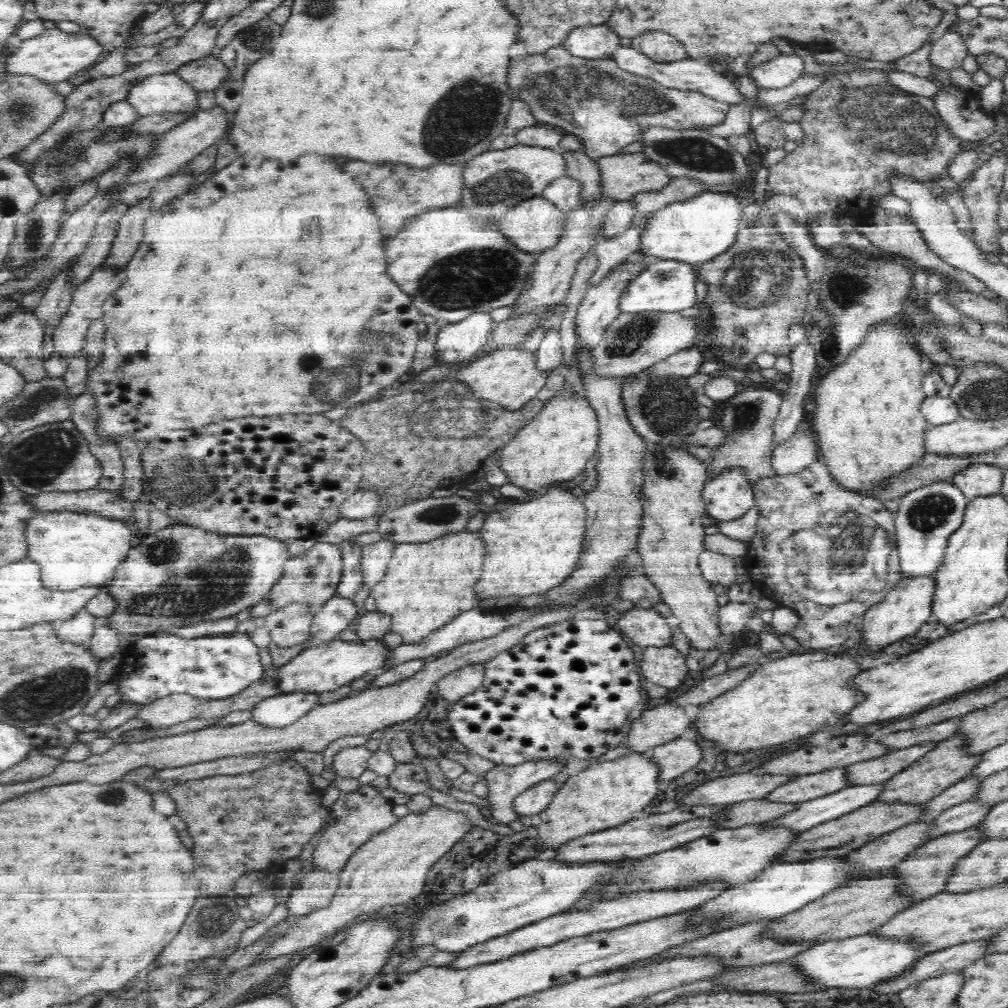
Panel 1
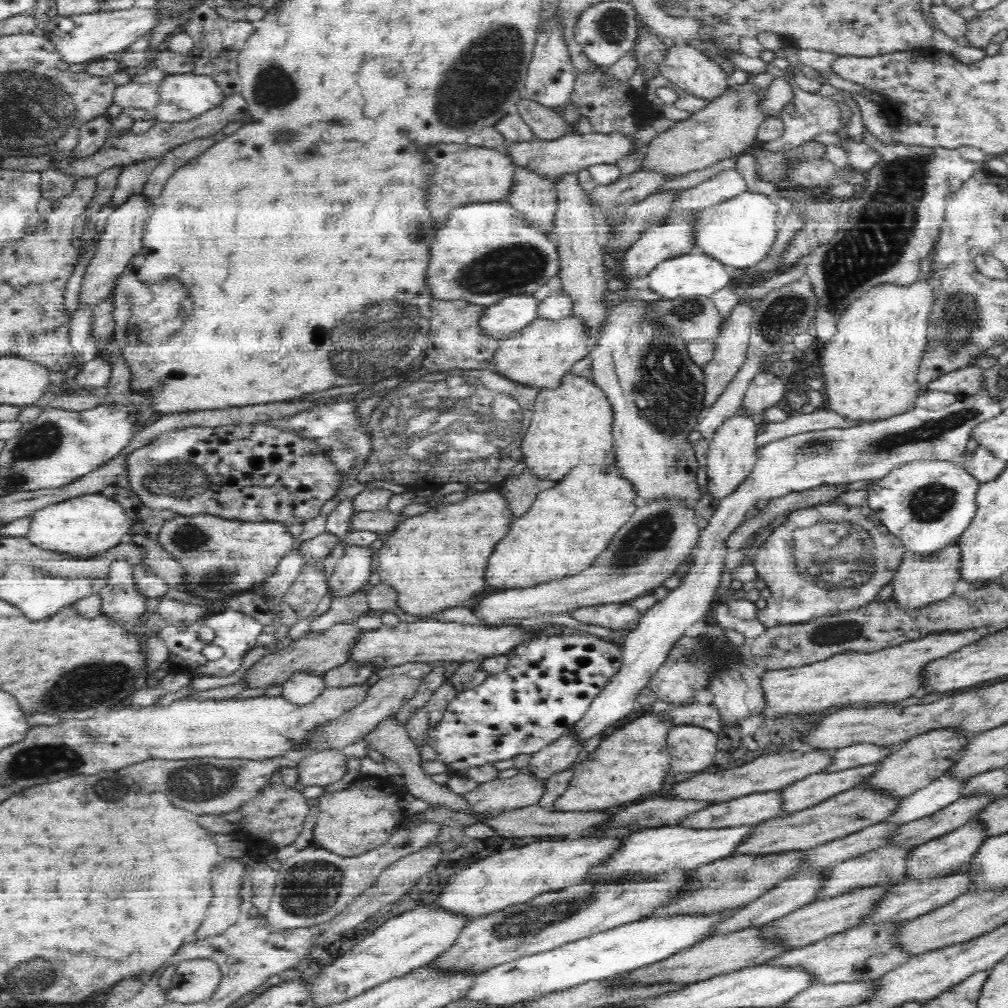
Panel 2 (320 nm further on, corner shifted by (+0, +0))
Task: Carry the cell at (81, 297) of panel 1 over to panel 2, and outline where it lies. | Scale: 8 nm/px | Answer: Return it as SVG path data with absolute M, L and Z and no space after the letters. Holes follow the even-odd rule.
M136 195L125 205L113 210L96 251L84 270L80 292L77 295L79 305L84 308L95 308L95 306L112 299L116 278L122 274L122 270L128 262L143 248L143 236L150 214L152 214L152 205L144 205L140 195Z

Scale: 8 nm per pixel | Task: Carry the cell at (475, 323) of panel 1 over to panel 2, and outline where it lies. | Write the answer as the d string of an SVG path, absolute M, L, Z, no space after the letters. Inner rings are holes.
M528 294L502 298L483 310L478 318L478 329L497 341L516 336L536 319L538 303L533 295Z

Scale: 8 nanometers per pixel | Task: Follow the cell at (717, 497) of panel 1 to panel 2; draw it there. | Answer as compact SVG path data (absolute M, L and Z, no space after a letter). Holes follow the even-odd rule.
M740 410L734 418L730 418L728 422L720 430L716 431L711 438L711 444L707 452L707 479L706 497L707 500L727 500L736 494L736 490L740 490L740 486L744 486L748 476L755 469L757 461L756 434L758 421L752 416L744 414L744 410Z

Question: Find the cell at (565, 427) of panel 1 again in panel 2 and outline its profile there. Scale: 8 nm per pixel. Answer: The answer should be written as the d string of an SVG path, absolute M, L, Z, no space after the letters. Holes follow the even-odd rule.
M570 372L567 376L561 379L560 385L554 390L541 390L536 400L531 406L533 414L530 418L528 431L525 432L524 438L521 439L520 450L521 450L521 462L524 463L524 466L528 472L532 473L532 476L538 478L539 480L552 480L560 481L561 478L564 478L572 468L580 465L594 465L600 464L605 457L605 453L608 450L612 450L612 424L613 424L613 413L612 408L608 404L608 399L604 397L604 394L601 393L600 388L595 386L593 383L587 381L587 378L577 377L576 375L571 375Z

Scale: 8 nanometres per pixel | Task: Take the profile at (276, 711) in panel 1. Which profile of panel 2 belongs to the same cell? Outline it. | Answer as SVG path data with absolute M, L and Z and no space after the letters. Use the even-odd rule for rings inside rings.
M298 673L282 685L282 693L279 696L290 705L302 706L314 702L314 699L318 698L324 689L322 676Z

